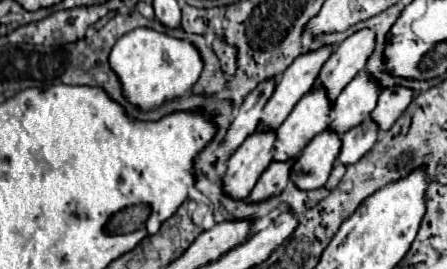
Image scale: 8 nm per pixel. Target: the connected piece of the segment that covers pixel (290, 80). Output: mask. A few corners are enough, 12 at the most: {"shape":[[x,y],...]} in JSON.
{"shape":[[334,46],[306,52],[282,74],[258,130],[276,130],[312,90]]}

